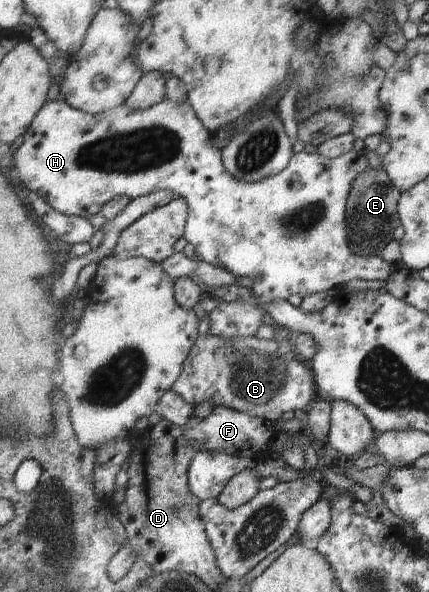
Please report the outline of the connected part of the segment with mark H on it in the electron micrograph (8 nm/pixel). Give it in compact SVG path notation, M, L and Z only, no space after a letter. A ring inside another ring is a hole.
M60 92L58 98L53 101L48 101L44 105L44 109L37 114L34 119L31 129L24 135L21 149L17 151L17 169L25 181L25 185L31 189L31 191L37 192L53 209L56 209L59 213L68 216L81 216L85 219L91 219L93 215L99 214L104 209L105 205L112 201L112 199L120 198L121 196L129 196L131 199L158 192L159 190L171 189L176 191L179 198L185 199L188 203L188 215L186 226L186 232L184 237L188 243L192 243L196 247L197 253L202 257L205 262L215 264L222 267L224 270L230 271L234 276L247 277L253 279L255 283L251 287L251 290L255 292L258 297L256 303L252 302L226 302L217 305L213 311L209 313L209 331L215 335L234 340L235 338L246 338L247 336L254 336L259 329L259 325L263 323L261 317L263 317L264 310L262 305L270 302L274 299L289 299L291 295L299 295L302 299L309 297L309 295L320 294L333 287L340 287L345 285L347 281L353 281L353 279L364 279L365 281L387 281L391 274L396 270L392 267L381 254L371 256L361 256L356 254L350 247L350 239L347 229L347 206L349 203L349 196L353 187L353 182L359 175L361 175L367 168L369 168L369 161L365 157L365 153L359 155L355 151L346 153L338 158L328 158L323 154L304 153L300 152L293 156L289 167L279 173L279 175L264 179L257 183L247 183L238 179L235 179L225 167L222 151L217 149L210 140L212 136L211 131L200 120L200 117L193 109L192 103L187 99L183 103L177 103L175 100L165 98L161 100L157 105L148 107L144 110L135 110L127 104L120 105L115 109L106 111L102 114L90 114L76 107L72 104L68 104L66 99Z

